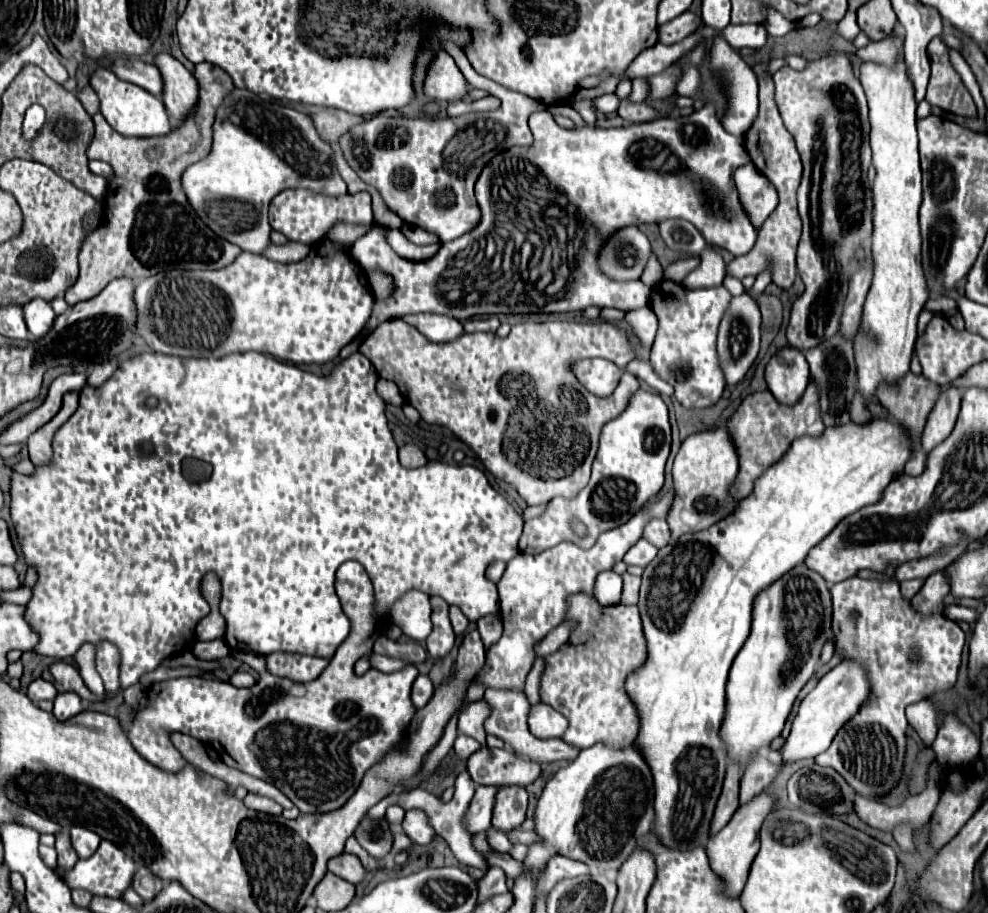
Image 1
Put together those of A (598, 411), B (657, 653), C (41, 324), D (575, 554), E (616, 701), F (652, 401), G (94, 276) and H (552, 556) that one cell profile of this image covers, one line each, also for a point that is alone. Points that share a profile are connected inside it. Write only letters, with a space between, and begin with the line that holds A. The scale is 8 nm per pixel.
A
B
C
D H
E
F
G

